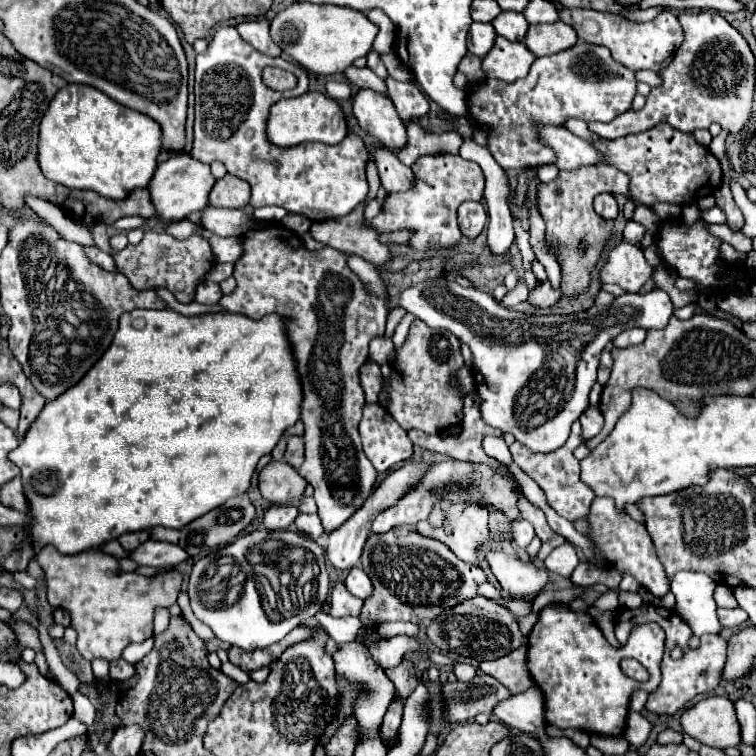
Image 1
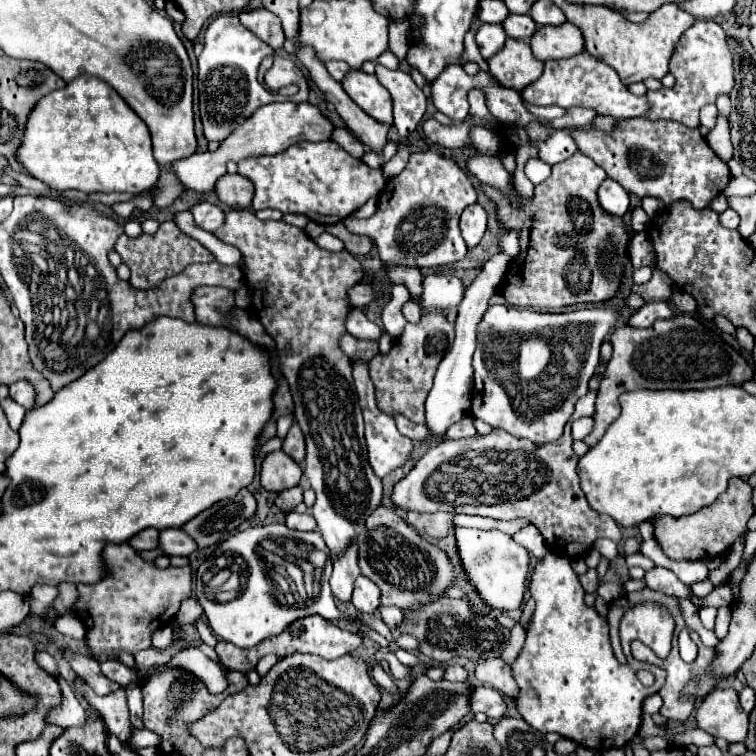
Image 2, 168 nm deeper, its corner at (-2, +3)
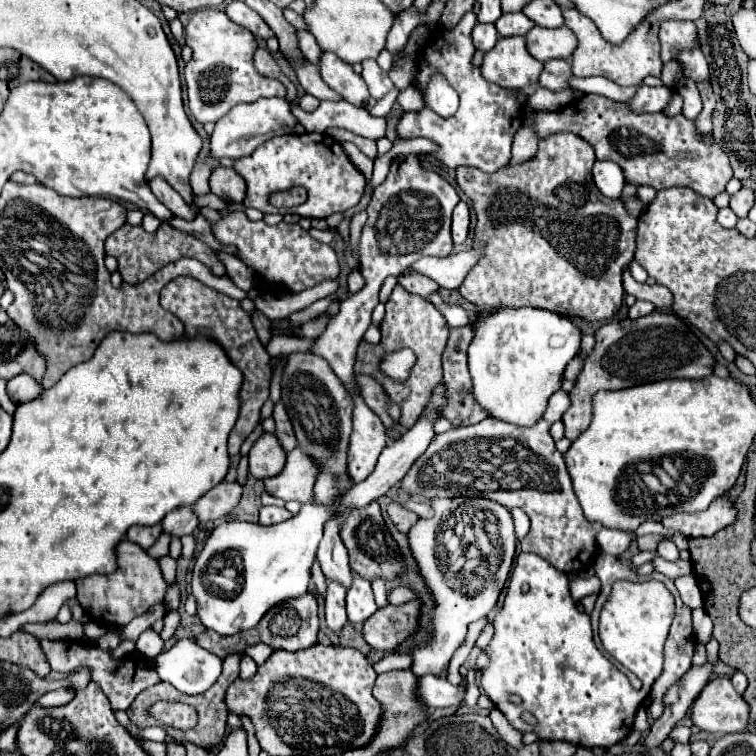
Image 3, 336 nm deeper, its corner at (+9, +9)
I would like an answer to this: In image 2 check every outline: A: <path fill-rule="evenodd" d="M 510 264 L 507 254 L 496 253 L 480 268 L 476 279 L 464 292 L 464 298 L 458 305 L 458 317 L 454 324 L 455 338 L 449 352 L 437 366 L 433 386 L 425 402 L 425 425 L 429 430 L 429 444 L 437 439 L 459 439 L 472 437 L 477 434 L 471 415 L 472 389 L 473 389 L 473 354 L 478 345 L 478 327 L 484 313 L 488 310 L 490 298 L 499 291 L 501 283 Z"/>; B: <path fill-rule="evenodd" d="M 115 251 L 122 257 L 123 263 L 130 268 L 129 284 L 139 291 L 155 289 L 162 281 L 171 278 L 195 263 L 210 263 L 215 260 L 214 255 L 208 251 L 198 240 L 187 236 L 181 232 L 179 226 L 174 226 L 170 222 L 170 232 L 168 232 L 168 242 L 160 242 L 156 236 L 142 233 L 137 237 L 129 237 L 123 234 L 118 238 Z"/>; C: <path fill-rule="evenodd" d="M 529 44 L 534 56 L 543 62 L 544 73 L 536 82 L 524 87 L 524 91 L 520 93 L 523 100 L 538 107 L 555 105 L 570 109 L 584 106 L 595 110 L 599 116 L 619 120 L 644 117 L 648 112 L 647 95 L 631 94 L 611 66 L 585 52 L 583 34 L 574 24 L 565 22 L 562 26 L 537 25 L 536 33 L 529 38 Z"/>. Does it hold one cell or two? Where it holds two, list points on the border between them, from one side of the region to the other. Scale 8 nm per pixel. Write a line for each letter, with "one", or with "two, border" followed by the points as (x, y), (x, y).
A: two, border (471, 416), (456, 421), (445, 431), (446, 436)
B: one
C: two, border (584, 51), (570, 57), (547, 59), (543, 63)

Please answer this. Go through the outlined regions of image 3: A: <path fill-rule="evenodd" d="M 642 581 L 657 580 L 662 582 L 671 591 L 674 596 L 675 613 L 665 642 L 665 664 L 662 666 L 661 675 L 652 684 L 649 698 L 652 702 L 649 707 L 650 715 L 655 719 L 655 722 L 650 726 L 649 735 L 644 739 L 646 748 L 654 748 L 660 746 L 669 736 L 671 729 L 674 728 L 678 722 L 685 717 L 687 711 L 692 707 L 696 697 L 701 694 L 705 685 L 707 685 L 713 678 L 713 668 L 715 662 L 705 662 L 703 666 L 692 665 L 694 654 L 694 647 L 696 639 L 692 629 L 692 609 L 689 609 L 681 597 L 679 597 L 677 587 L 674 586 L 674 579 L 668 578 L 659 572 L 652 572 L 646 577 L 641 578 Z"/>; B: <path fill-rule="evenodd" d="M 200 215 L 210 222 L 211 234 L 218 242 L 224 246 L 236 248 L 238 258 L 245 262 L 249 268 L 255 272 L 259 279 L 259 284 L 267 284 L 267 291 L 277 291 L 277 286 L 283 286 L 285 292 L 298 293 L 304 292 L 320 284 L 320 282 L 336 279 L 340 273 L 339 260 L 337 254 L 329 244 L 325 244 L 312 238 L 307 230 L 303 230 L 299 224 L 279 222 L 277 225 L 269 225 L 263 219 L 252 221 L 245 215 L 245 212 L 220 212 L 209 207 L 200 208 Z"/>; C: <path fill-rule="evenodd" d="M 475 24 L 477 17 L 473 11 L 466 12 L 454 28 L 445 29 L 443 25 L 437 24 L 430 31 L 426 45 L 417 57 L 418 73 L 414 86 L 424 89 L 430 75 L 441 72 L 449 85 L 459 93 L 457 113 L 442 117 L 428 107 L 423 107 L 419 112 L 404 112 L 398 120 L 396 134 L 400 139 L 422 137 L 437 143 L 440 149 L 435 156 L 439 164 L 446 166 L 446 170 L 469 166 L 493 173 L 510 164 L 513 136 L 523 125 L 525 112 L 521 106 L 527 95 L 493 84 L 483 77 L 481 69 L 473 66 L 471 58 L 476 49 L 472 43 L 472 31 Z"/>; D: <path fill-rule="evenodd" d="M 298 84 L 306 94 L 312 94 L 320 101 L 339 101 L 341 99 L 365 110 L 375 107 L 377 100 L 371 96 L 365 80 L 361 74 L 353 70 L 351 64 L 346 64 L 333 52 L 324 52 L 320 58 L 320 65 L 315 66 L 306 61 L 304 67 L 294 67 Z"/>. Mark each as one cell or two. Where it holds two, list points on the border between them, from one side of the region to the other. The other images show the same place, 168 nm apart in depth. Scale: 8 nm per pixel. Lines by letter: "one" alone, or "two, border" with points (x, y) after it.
A: two, border (692, 665), (664, 692), (661, 699), (663, 710), (661, 715), (655, 720)
B: one
C: one
D: two, border (318, 66), (319, 75), (322, 80), (341, 98)

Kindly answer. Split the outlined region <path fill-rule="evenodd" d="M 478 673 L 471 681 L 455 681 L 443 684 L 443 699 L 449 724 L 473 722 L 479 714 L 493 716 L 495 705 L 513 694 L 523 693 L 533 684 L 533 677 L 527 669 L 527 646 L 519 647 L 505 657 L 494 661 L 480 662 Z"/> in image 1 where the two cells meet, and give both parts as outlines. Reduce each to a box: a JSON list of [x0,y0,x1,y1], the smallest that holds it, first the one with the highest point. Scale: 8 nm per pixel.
[[478,646,533,694],[443,673,513,724]]

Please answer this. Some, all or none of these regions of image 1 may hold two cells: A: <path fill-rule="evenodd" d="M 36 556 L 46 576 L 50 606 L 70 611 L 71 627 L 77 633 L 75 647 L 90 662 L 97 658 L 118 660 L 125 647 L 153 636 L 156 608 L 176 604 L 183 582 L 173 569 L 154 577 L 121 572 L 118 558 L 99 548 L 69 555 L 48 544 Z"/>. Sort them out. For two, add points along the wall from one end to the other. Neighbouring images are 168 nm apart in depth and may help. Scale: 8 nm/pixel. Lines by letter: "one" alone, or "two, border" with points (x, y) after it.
A: one

